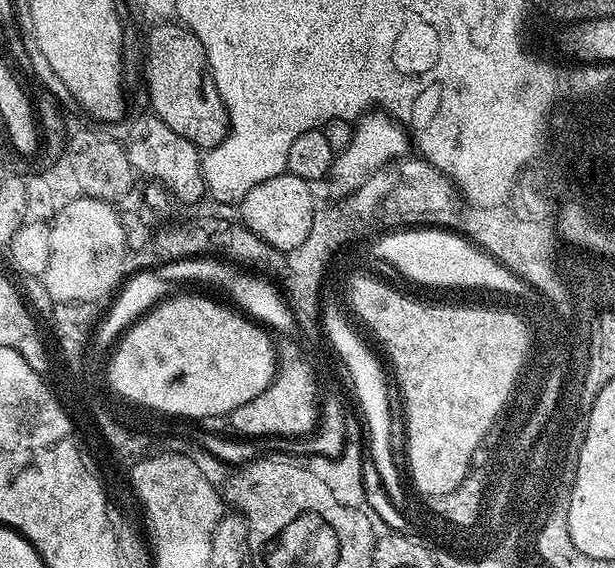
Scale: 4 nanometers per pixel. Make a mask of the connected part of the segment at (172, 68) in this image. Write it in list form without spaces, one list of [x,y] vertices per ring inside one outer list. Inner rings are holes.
[[[177,21],[159,22],[162,23],[152,27],[150,35],[146,38],[146,86],[150,89],[149,109],[177,135],[186,137],[199,151],[205,152],[218,146],[226,138],[226,131],[230,128],[226,105],[223,104],[214,78],[210,75],[210,63],[206,60],[204,44],[200,44],[193,32]]]

